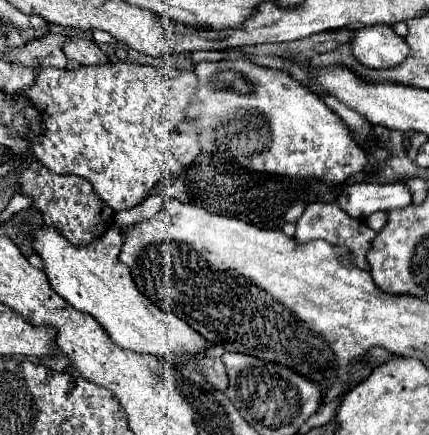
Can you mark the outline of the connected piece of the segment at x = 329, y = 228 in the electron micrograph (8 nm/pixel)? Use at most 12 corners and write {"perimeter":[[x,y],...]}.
{"perimeter":[[307,204],[297,220],[299,242],[323,238],[365,254],[377,234],[337,204]]}

